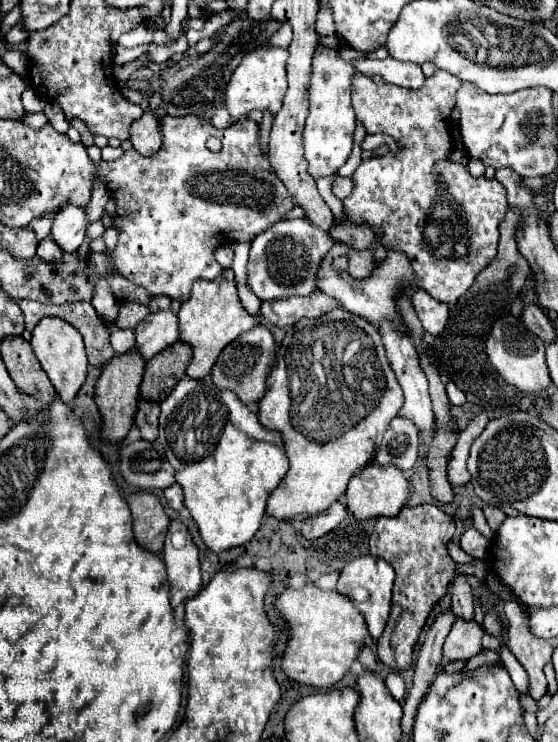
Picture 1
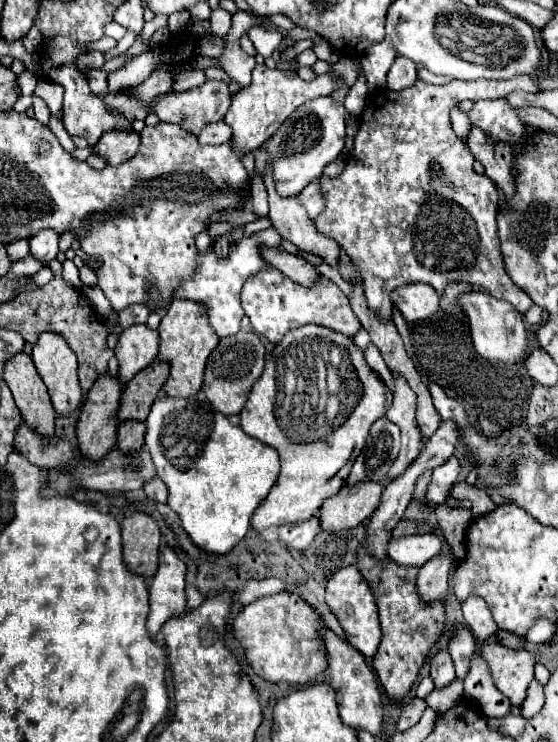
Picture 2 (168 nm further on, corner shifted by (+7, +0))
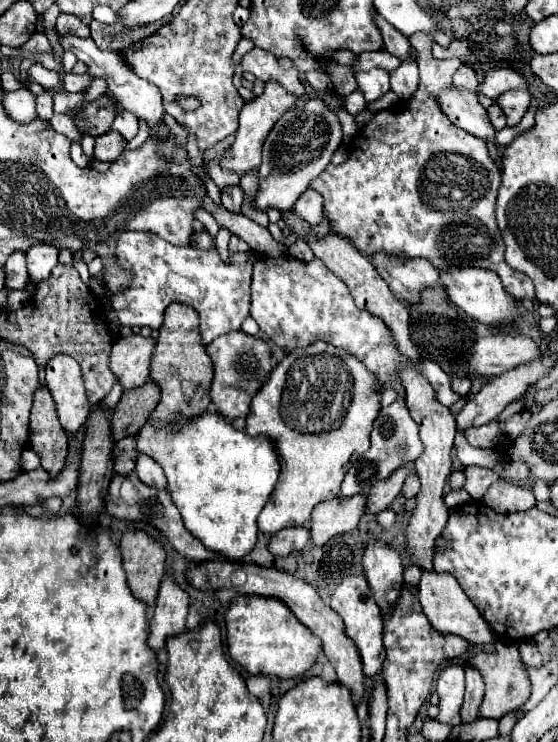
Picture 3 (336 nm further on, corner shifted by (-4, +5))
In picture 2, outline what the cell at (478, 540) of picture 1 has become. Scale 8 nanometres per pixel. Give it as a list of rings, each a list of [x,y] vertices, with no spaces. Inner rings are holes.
[[[444,552],[440,556],[430,558],[416,576],[416,594],[420,602],[448,602],[448,572],[452,568],[452,554]]]

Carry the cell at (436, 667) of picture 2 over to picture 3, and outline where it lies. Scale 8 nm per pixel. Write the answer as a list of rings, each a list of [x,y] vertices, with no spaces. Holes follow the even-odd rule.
[[[451,663],[441,671],[437,679],[437,693],[439,693],[439,707],[441,707],[437,719],[449,725],[459,725],[461,723],[459,709],[465,693],[463,665]]]

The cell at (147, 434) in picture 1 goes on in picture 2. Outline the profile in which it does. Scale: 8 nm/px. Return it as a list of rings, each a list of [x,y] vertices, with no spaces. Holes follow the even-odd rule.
[[[122,422],[118,426],[118,440],[116,440],[116,448],[122,454],[130,454],[136,452],[144,446],[144,422]]]

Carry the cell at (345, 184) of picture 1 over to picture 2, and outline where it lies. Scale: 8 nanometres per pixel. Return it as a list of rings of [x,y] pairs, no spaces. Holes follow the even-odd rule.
[[[318,182],[308,184],[308,186],[298,194],[298,200],[300,200],[300,204],[306,208],[306,212],[308,212],[310,218],[316,218],[316,216],[320,214],[320,210],[324,208],[324,198],[322,198],[322,194],[320,194]]]

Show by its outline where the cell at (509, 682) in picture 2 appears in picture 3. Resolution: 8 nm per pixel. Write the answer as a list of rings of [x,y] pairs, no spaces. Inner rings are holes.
[[[497,643],[495,651],[491,653],[477,653],[473,659],[467,661],[469,665],[475,665],[483,679],[485,679],[485,697],[481,703],[481,717],[485,719],[501,719],[507,711],[513,709],[521,709],[525,705],[525,701],[531,695],[531,679],[529,673],[521,661],[519,655],[519,647],[515,643]]]

